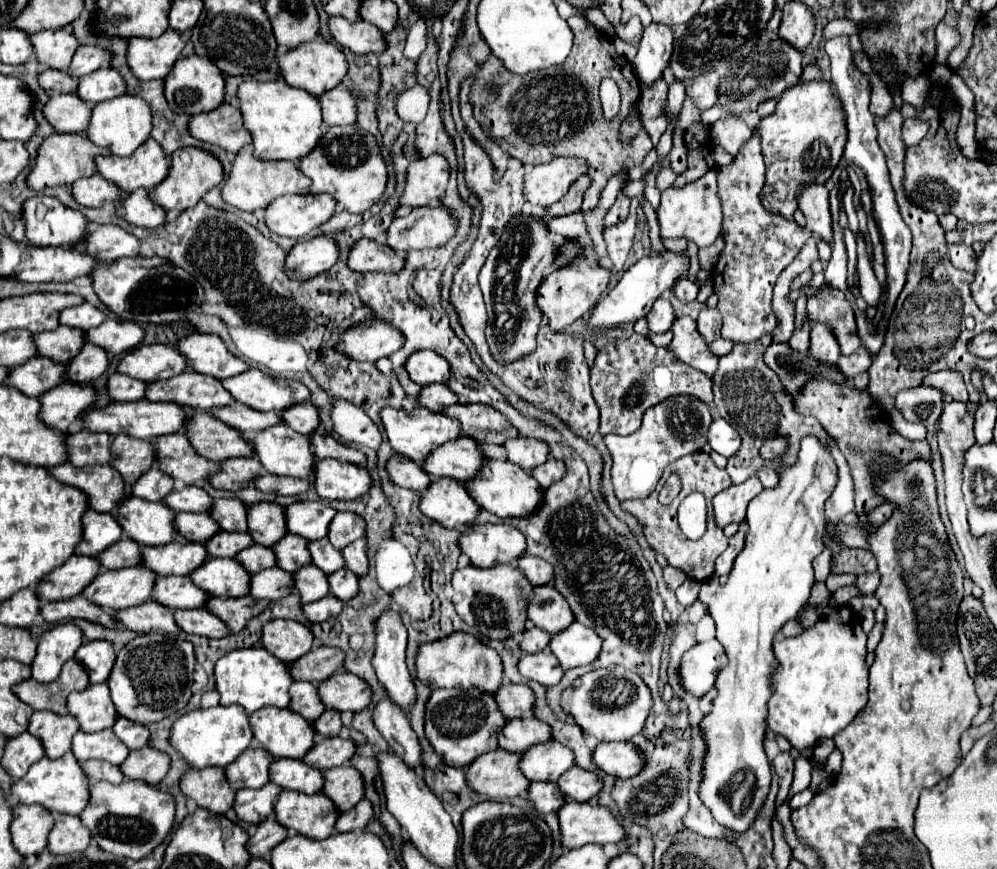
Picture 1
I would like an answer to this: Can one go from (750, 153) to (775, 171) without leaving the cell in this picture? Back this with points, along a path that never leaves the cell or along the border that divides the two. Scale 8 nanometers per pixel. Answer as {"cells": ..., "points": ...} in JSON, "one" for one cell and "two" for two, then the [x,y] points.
{"cells":"two","points":[[766,166],[765,180],[760,194],[762,205],[766,208],[766,211],[774,215],[781,215],[786,219],[793,220]]}

